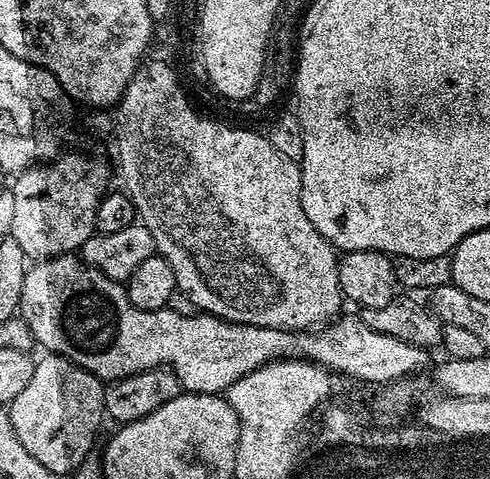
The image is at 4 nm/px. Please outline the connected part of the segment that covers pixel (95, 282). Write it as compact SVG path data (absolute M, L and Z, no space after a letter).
M77 255L41 259L26 268L19 315L27 327L31 327L31 335L38 346L42 345L50 354L66 357L71 363L98 377L102 383L112 383L148 369L168 367L179 379L182 390L190 393L224 394L247 374L254 373L271 361L286 359L311 361L334 374L359 380L369 387L385 386L390 381L422 372L431 357L430 350L403 343L403 339L395 339L395 335L371 331L371 327L367 327L367 323L357 315L341 315L324 327L294 331L259 325L237 325L233 321L224 321L222 317L200 311L193 311L188 317L185 313L177 314L173 307L143 311L131 303L122 282L112 281L103 271L85 264Z

